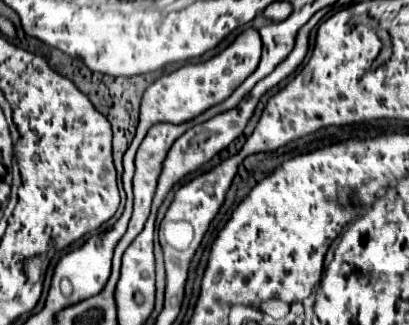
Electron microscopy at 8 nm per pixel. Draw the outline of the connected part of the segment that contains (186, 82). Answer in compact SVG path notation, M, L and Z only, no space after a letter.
M254 28L244 30L242 34L236 36L236 40L224 48L220 54L212 56L206 62L198 62L198 64L186 64L162 78L158 78L154 84L148 86L148 90L142 96L142 106L140 106L140 122L136 128L136 136L130 144L130 148L124 154L124 174L122 174L122 182L124 188L132 188L132 160L134 160L134 152L138 148L138 144L142 142L146 130L154 124L154 122L172 122L172 124L182 124L186 120L190 120L190 114L200 114L204 110L208 110L210 106L216 106L220 102L224 102L258 66L260 62L260 34Z

